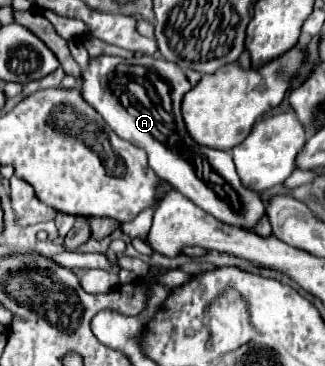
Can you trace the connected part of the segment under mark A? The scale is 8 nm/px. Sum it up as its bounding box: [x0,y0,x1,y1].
[82,56,264,230]

